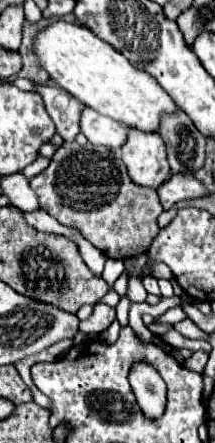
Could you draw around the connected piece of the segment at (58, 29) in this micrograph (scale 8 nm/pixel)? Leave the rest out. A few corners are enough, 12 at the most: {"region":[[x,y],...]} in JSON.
{"region":[[53,21],[35,55],[59,87],[155,133],[179,111],[87,27]]}

